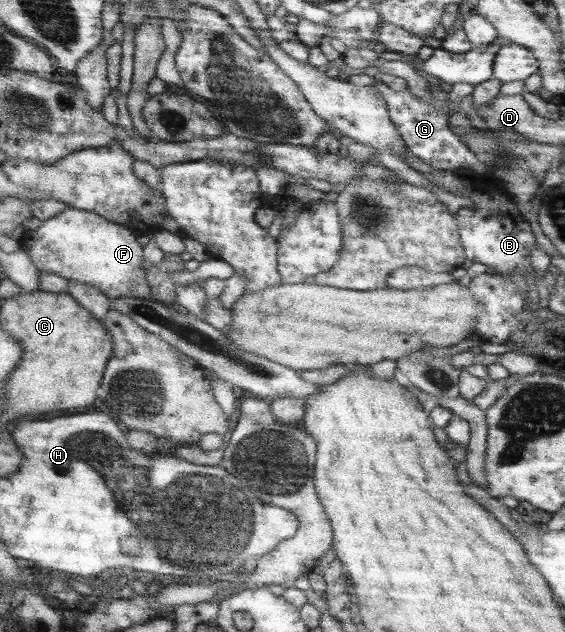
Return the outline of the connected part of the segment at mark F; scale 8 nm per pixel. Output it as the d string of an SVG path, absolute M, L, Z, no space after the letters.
M66 208L56 217L41 222L37 230L23 229L19 242L40 271L96 287L112 299L152 297L146 281L142 236L96 212Z

